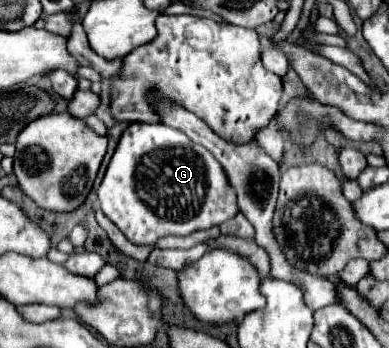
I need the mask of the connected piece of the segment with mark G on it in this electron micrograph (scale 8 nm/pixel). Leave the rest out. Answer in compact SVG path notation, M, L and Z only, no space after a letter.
M127 125L97 193L103 213L135 245L151 245L165 235L211 229L239 211L235 191L217 159L167 125Z

